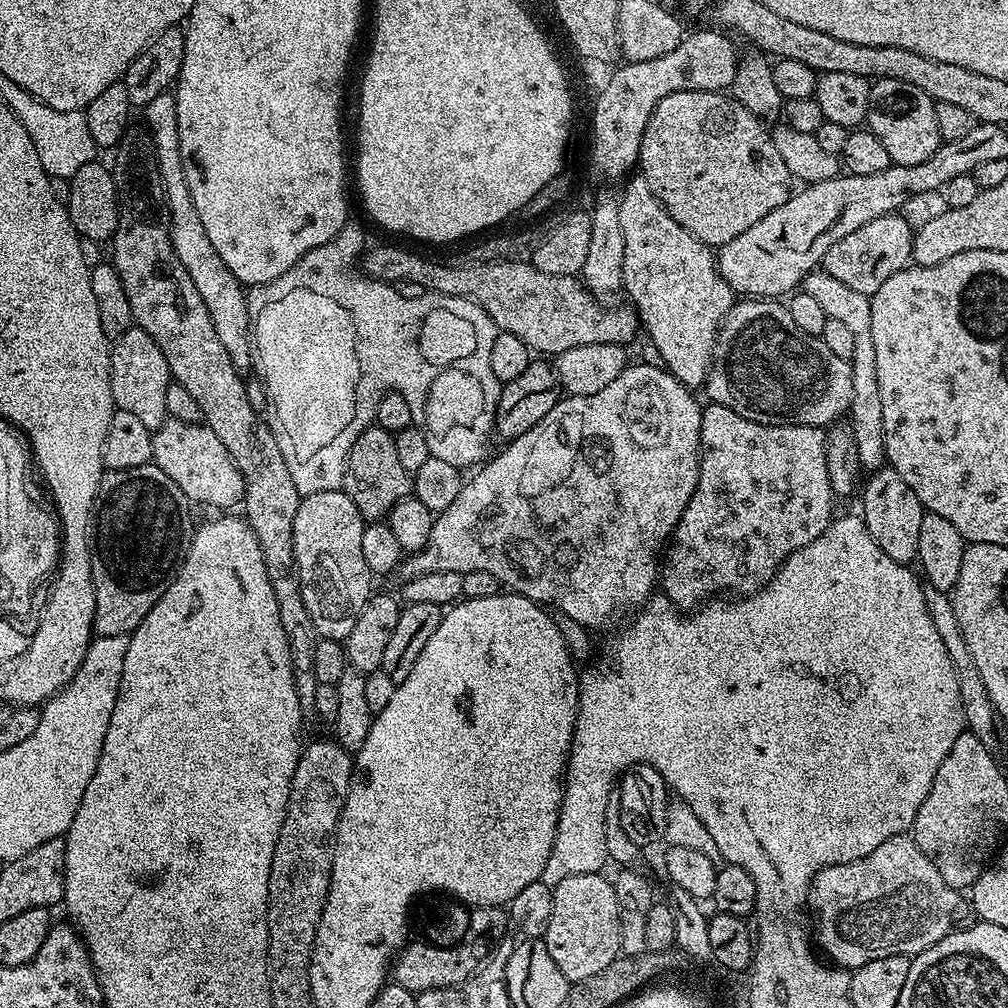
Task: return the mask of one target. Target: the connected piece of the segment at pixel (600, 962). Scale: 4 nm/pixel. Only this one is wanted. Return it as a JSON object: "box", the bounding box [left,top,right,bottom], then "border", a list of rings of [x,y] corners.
{"box":[542,874,621,982],"border":[[[578,874],[574,878],[566,878],[558,882],[552,889],[554,894],[554,910],[550,913],[550,926],[546,926],[546,934],[542,937],[546,950],[550,950],[550,958],[558,965],[558,970],[570,982],[585,980],[598,970],[606,970],[610,962],[621,955],[620,919],[618,918],[618,898],[614,894],[614,883],[604,874]]]}

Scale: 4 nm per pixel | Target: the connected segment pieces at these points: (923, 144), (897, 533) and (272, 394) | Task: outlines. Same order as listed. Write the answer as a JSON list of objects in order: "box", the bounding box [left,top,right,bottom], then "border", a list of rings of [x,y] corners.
[{"box":[866,78,942,166],"border":[[[894,78],[872,84],[866,128],[873,132],[878,142],[882,142],[882,146],[886,146],[893,164],[902,166],[918,166],[918,162],[926,162],[926,158],[930,158],[930,154],[934,154],[934,150],[938,150],[942,143],[936,101],[926,94],[926,90],[918,90],[918,86],[910,82],[898,82]]]},{"box":[862,466,926,565],"border":[[[891,466],[875,469],[862,486],[862,515],[870,530],[870,538],[882,546],[882,551],[894,562],[911,565],[918,554],[918,534],[922,531],[922,518],[926,509],[921,506],[918,496],[903,481]]]},{"box":[248,227,502,497],"border":[[[344,227],[333,240],[310,250],[301,260],[294,262],[294,266],[290,266],[290,270],[286,270],[286,274],[265,284],[257,284],[248,292],[254,360],[258,365],[258,372],[260,368],[261,378],[264,379],[264,392],[268,395],[268,404],[272,407],[273,414],[276,415],[277,425],[275,424],[275,427],[278,429],[276,440],[280,443],[286,470],[290,470],[290,478],[294,478],[294,486],[298,486],[301,497],[334,492],[343,485],[350,450],[354,446],[358,434],[365,432],[375,421],[378,402],[387,392],[393,391],[402,394],[402,398],[406,398],[406,402],[410,402],[413,410],[424,408],[422,429],[426,442],[429,444],[431,456],[440,458],[461,470],[468,470],[479,465],[489,455],[488,439],[493,439],[496,426],[496,407],[500,401],[502,387],[502,381],[494,378],[494,370],[490,370],[490,346],[494,346],[494,338],[498,331],[496,323],[477,304],[466,298],[454,298],[437,292],[426,292],[424,297],[417,299],[402,298],[401,294],[398,294],[398,291],[387,280],[372,279],[358,267],[366,243],[364,244],[363,234],[352,227]]]}]

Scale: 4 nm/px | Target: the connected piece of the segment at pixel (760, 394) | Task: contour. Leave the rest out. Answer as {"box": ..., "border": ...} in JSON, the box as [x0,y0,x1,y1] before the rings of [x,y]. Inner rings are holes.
{"box":[707,298,852,426],"border":[[[744,298],[733,303],[720,326],[720,333],[714,337],[707,388],[707,399],[711,403],[726,406],[726,410],[734,410],[734,414],[742,414],[742,418],[750,418],[750,422],[828,426],[851,409],[852,365],[833,354],[819,336],[802,334],[779,299]]]}

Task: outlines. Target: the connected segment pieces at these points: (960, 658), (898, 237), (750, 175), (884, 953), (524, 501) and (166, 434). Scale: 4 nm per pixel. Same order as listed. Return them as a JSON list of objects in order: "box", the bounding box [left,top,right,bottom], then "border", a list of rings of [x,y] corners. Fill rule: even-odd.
[{"box":[925,587,998,746],"border":[[[925,587],[926,610],[930,610],[930,618],[942,637],[942,646],[950,654],[950,662],[954,666],[954,678],[958,678],[958,694],[962,694],[962,714],[967,731],[989,746],[995,745],[996,724],[998,717],[996,707],[990,702],[990,694],[986,694],[986,685],[982,682],[982,674],[978,674],[978,666],[974,666],[974,657],[966,646],[966,638],[962,638],[962,626],[958,626],[958,614],[954,614],[952,597],[947,592],[937,588]]]},{"box":[822,214,914,297],"border":[[[893,214],[874,218],[866,222],[866,226],[858,226],[854,234],[846,234],[846,238],[838,238],[830,250],[826,250],[822,261],[823,271],[830,274],[830,278],[838,278],[838,282],[843,282],[845,286],[851,286],[853,290],[858,290],[858,294],[866,294],[872,297],[898,270],[909,267],[912,258],[912,238],[914,229],[908,225],[908,221],[903,215]]]},{"box":[638,92,790,246],"border":[[[675,92],[662,98],[646,122],[646,134],[642,134],[638,172],[646,178],[670,218],[709,246],[738,238],[738,234],[750,230],[754,222],[762,222],[770,210],[782,206],[790,195],[786,162],[782,162],[778,150],[774,150],[772,133],[765,121],[750,114],[746,106],[724,92]]]},{"box":[810,835,961,970],"border":[[[911,835],[895,836],[882,842],[878,850],[870,850],[866,858],[823,868],[812,879],[810,908],[816,911],[816,924],[820,927],[817,932],[815,929],[814,940],[819,951],[824,951],[823,955],[833,965],[845,970],[866,966],[866,962],[874,962],[874,958],[911,958],[934,946],[953,931],[952,919],[960,908],[960,896],[961,893],[951,888],[942,874],[938,874],[938,866],[934,866],[934,862],[919,848]]]},{"box":[399,363,702,630],"border":[[[629,363],[628,367],[622,370],[622,374],[618,374],[618,378],[610,382],[610,386],[598,390],[598,394],[565,395],[556,403],[554,410],[550,410],[550,414],[546,414],[546,418],[538,422],[538,426],[526,430],[526,434],[516,437],[515,440],[507,441],[503,445],[504,449],[496,457],[493,455],[487,462],[481,463],[471,473],[473,476],[468,476],[463,481],[463,488],[454,502],[433,519],[426,546],[420,552],[411,553],[401,563],[399,575],[402,574],[404,580],[409,580],[418,574],[430,574],[434,570],[454,570],[463,573],[470,570],[486,570],[489,574],[494,574],[494,578],[498,578],[505,589],[530,598],[541,606],[553,604],[556,612],[567,614],[569,618],[574,618],[574,622],[582,622],[582,626],[589,630],[604,628],[607,624],[614,623],[627,608],[639,609],[644,601],[653,595],[652,584],[654,588],[658,580],[658,561],[694,494],[700,469],[702,404],[692,397],[695,395],[683,382],[673,378],[663,367],[653,364]]]},{"box":[152,419,244,510],"border":[[[169,419],[161,428],[155,429],[152,433],[152,460],[176,483],[178,490],[182,490],[182,494],[186,494],[189,501],[197,505],[209,504],[212,508],[220,508],[216,510],[232,510],[235,509],[232,508],[235,504],[237,507],[243,501],[244,479],[240,467],[234,462],[234,458],[230,458],[226,446],[218,442],[218,434],[214,434],[214,430],[210,430],[203,422],[191,424]]]}]

